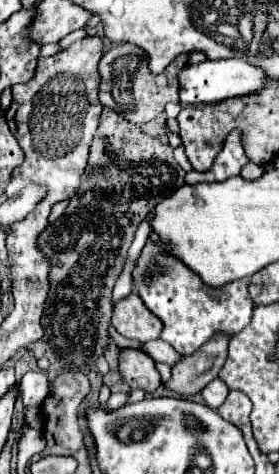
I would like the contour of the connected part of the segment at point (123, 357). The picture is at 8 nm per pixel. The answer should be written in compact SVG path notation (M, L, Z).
M140 349L120 351L120 375L130 389L144 389L146 393L152 393L162 385L154 359Z

